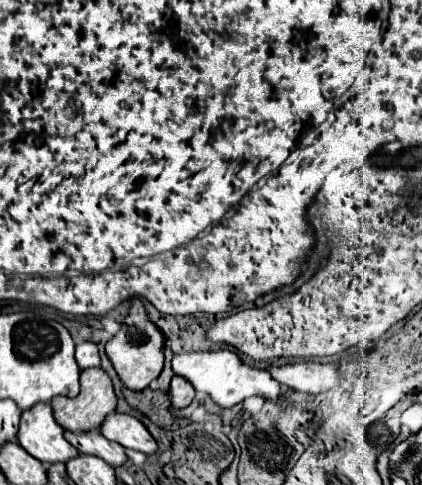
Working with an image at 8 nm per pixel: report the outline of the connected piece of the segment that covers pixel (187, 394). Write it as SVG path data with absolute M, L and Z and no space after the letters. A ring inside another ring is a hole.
M173 377L171 389L169 389L171 405L173 405L175 409L185 409L185 407L191 405L193 397L195 397L193 385L191 385L187 379L183 379L183 377Z

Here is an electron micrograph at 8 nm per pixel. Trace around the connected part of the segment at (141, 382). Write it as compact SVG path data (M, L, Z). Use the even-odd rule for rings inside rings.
M133 299L129 315L123 319L119 333L107 343L105 351L119 379L125 383L125 387L133 391L143 391L153 379L159 377L163 369L163 333L147 319L139 299Z

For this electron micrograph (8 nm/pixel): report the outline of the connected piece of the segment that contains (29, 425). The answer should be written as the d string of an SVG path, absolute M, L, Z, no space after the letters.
M35 405L29 413L21 415L19 445L45 465L67 463L79 455L73 445L63 437L65 429L55 421L51 405Z

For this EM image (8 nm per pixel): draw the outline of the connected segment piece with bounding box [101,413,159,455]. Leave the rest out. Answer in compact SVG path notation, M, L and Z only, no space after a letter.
M123 413L111 415L109 419L103 421L101 433L107 439L117 441L127 449L135 449L135 451L141 451L141 453L147 453L147 455L153 455L159 449L157 441L147 431L147 427L131 415L123 415Z

